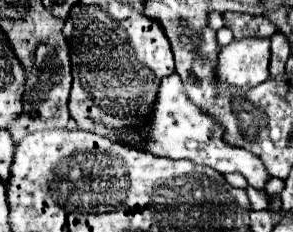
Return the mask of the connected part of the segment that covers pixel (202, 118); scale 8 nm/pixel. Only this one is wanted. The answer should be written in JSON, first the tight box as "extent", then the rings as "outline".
{"extent":[121,73,271,193],"outline":[[[177,73],[163,79],[159,89],[159,99],[155,103],[155,115],[151,117],[149,129],[141,129],[139,133],[129,133],[125,141],[121,143],[143,148],[147,153],[153,153],[157,157],[169,157],[169,159],[189,159],[207,167],[213,167],[219,173],[241,173],[251,187],[265,193],[265,183],[271,179],[271,175],[265,171],[265,165],[259,157],[253,153],[233,147],[223,139],[223,127],[205,111],[201,111],[197,105],[193,105],[183,89],[183,83]]]}

